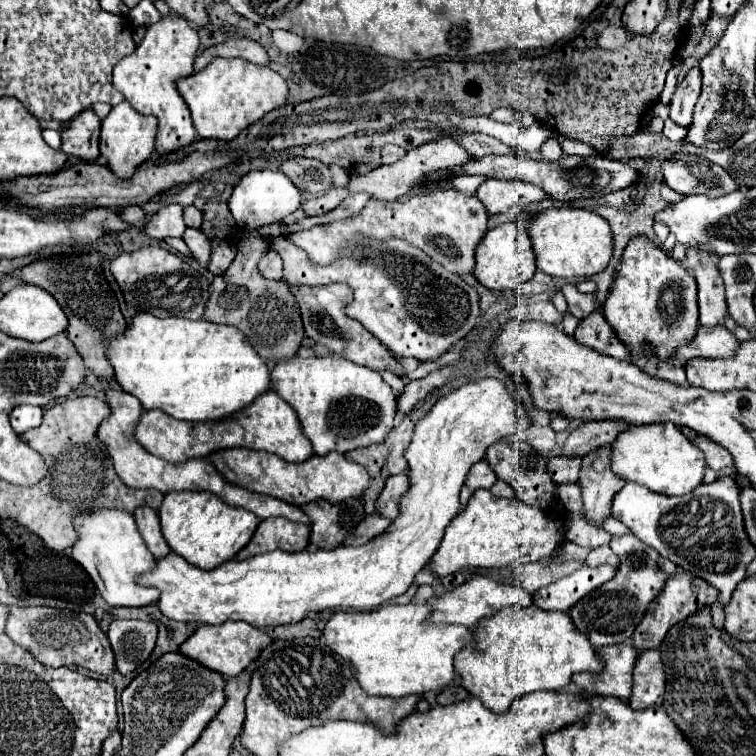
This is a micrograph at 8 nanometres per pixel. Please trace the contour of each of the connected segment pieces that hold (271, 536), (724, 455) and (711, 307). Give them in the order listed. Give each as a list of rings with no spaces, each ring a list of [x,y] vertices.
[[[269,518],[257,526],[251,542],[237,554],[237,560],[251,558],[255,554],[285,550],[285,552],[301,552],[309,546],[311,530],[307,524],[297,524],[285,518]]]
[[[681,428],[681,432],[683,432],[697,448],[701,448],[701,452],[705,454],[705,462],[707,462],[709,468],[713,468],[713,470],[719,472],[721,468],[733,466],[731,454],[729,454],[725,448],[721,448],[719,444],[715,444],[713,440],[709,440],[707,436],[701,436],[701,434],[697,434],[697,432],[689,430],[689,428]]]
[[[699,264],[695,270],[699,290],[699,322],[703,326],[717,326],[727,316],[725,288],[717,264]]]

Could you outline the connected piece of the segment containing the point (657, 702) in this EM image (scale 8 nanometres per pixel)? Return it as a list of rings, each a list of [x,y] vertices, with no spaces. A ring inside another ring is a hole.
[[[659,650],[641,652],[633,674],[629,704],[637,710],[661,706],[665,698],[665,668]]]

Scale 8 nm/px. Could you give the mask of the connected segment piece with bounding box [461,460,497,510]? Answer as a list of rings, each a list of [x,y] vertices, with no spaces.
[[[479,460],[471,468],[471,472],[469,472],[469,476],[467,476],[467,480],[465,480],[463,488],[461,488],[461,510],[467,506],[467,502],[469,502],[469,498],[471,498],[471,494],[475,490],[479,490],[479,488],[491,488],[495,482],[497,482],[495,472],[491,468],[487,468],[485,460]]]

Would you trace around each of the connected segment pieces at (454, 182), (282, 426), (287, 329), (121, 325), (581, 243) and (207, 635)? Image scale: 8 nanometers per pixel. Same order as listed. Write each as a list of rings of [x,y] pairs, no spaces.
[[[455,176],[455,178],[451,178],[451,186],[459,192],[465,192],[465,194],[475,194],[479,184],[481,184],[479,176]]]
[[[269,390],[267,394],[263,394],[263,398],[257,398],[251,406],[247,406],[247,410],[219,422],[203,422],[203,424],[183,422],[165,414],[163,410],[145,410],[137,424],[135,438],[151,454],[171,464],[181,464],[193,458],[207,458],[213,452],[219,452],[225,448],[265,450],[265,452],[277,454],[279,458],[287,462],[303,462],[313,456],[311,442],[303,434],[303,428],[295,410],[291,410],[291,406],[275,390]]]
[[[245,232],[243,240],[237,246],[237,256],[233,264],[227,268],[225,274],[215,276],[213,280],[213,292],[207,300],[203,318],[209,322],[237,326],[263,358],[285,360],[295,356],[305,330],[301,324],[299,304],[291,294],[289,284],[285,280],[267,280],[257,268],[267,250],[267,240],[259,232]]]
[[[85,252],[79,256],[65,256],[63,258],[49,258],[49,260],[39,260],[29,266],[25,266],[19,272],[13,272],[13,276],[23,278],[29,284],[41,286],[49,290],[49,294],[55,296],[59,306],[65,310],[69,318],[69,328],[67,336],[73,340],[77,352],[83,356],[85,366],[93,370],[93,374],[101,380],[113,380],[115,372],[113,366],[109,364],[107,358],[107,346],[109,340],[123,334],[127,330],[127,322],[119,310],[117,298],[101,272],[99,256],[95,252]]]
[[[549,208],[529,226],[537,250],[537,270],[559,278],[589,278],[607,268],[613,256],[613,232],[605,218],[583,208]]]
[[[225,622],[221,626],[199,626],[179,648],[179,652],[187,654],[189,658],[195,658],[203,662],[203,666],[211,666],[211,670],[219,670],[225,678],[235,678],[241,674],[255,658],[257,654],[271,644],[271,638],[265,630],[259,630],[247,622]]]

